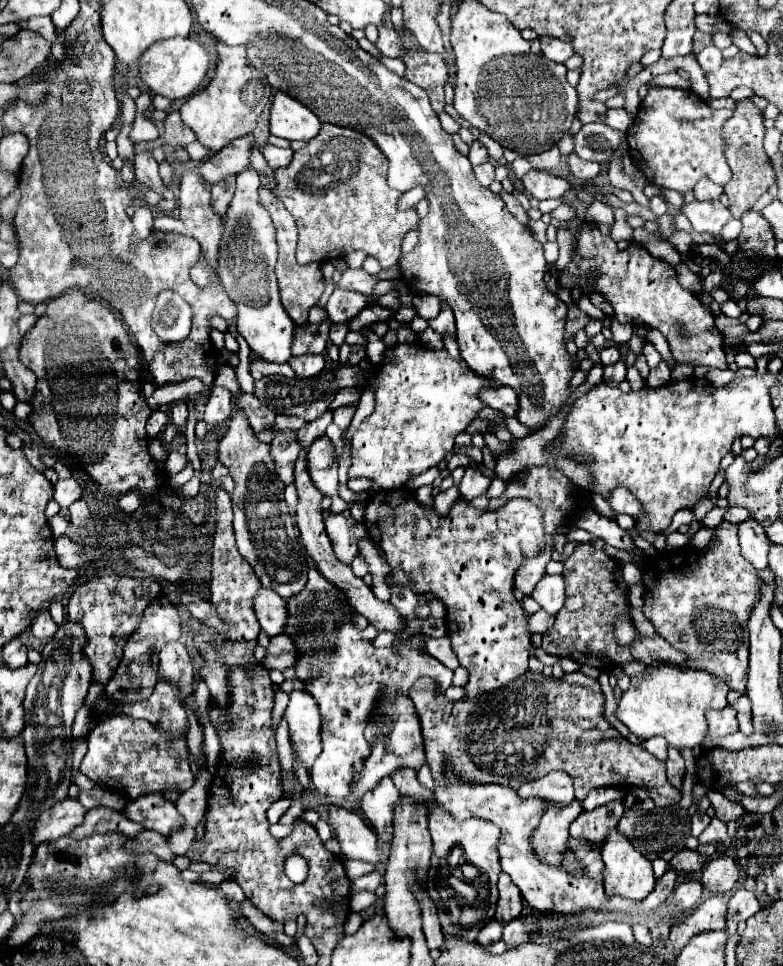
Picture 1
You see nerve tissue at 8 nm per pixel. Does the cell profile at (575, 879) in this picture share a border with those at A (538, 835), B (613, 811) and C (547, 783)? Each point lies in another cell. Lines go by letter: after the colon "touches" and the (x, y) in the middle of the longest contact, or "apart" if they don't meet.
A: touches (534, 849)
B: touches (587, 841)
C: touches (530, 797)

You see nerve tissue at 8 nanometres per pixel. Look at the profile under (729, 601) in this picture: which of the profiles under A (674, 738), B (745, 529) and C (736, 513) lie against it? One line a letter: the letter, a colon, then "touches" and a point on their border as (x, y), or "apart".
A: touches (713, 673)
B: touches (739, 550)
C: touches (729, 522)

